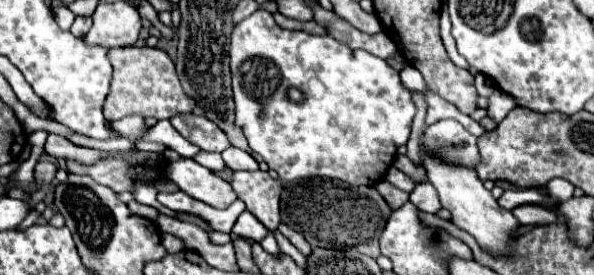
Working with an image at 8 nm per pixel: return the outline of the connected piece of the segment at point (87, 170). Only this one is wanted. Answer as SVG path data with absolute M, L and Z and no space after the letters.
M102 160L102 162L94 164L94 166L68 162L66 166L68 166L68 170L72 174L86 174L86 176L98 180L98 184L106 184L114 192L128 192L132 188L132 180L126 176L126 168L128 168L126 162Z

